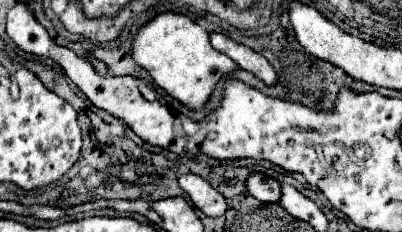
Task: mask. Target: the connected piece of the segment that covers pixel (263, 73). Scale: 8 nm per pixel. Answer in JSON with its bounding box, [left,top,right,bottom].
[211,32,277,86]

